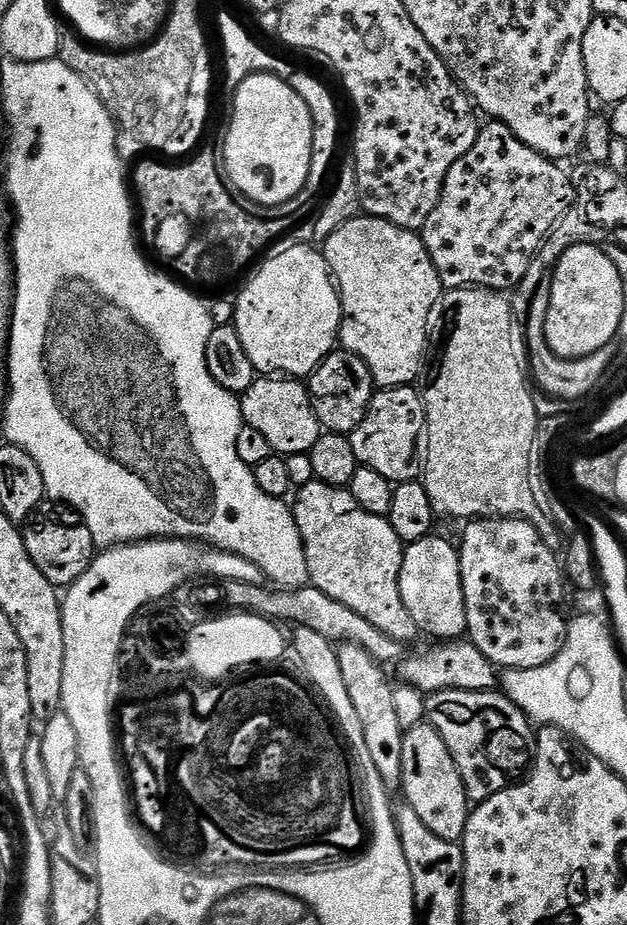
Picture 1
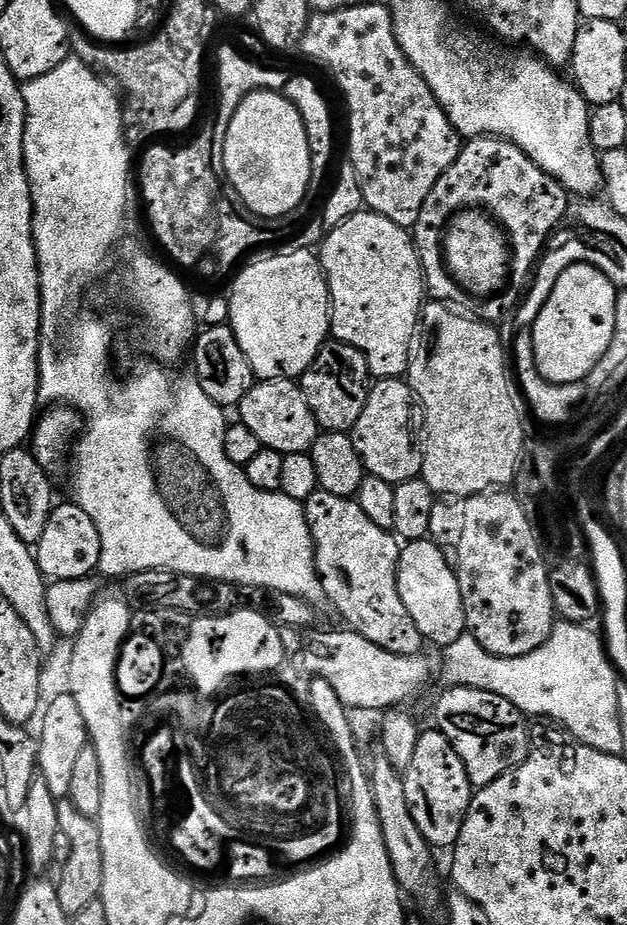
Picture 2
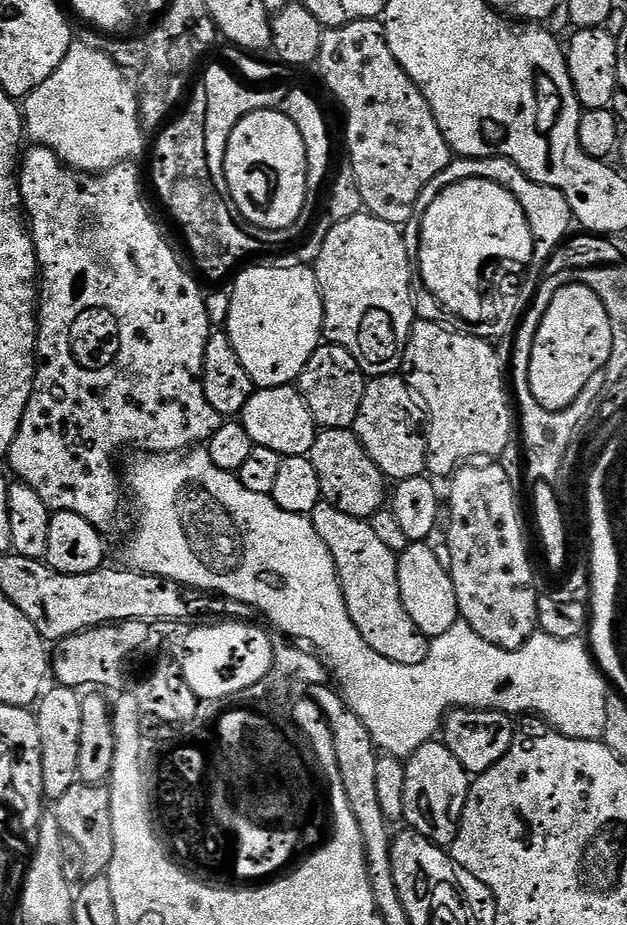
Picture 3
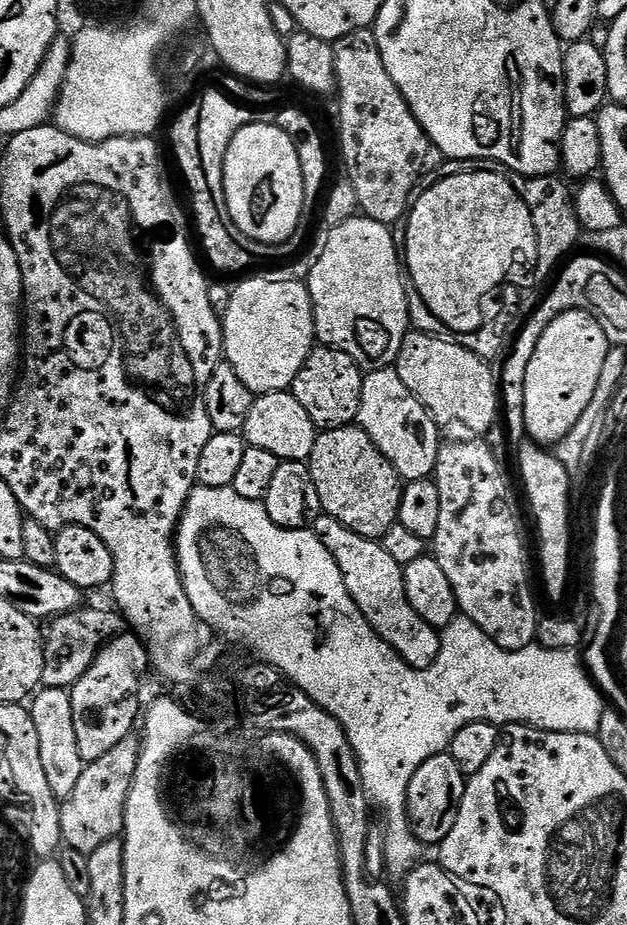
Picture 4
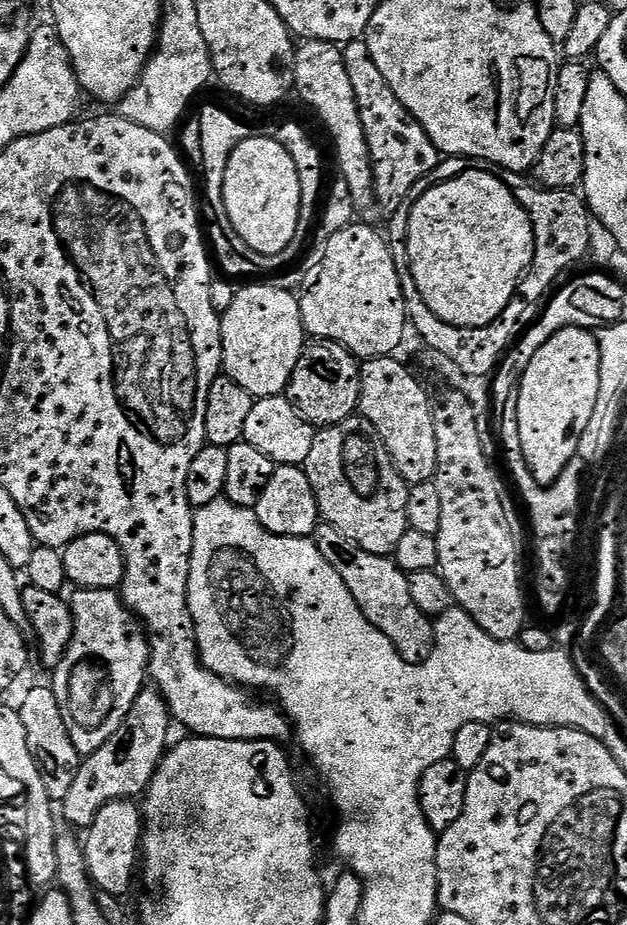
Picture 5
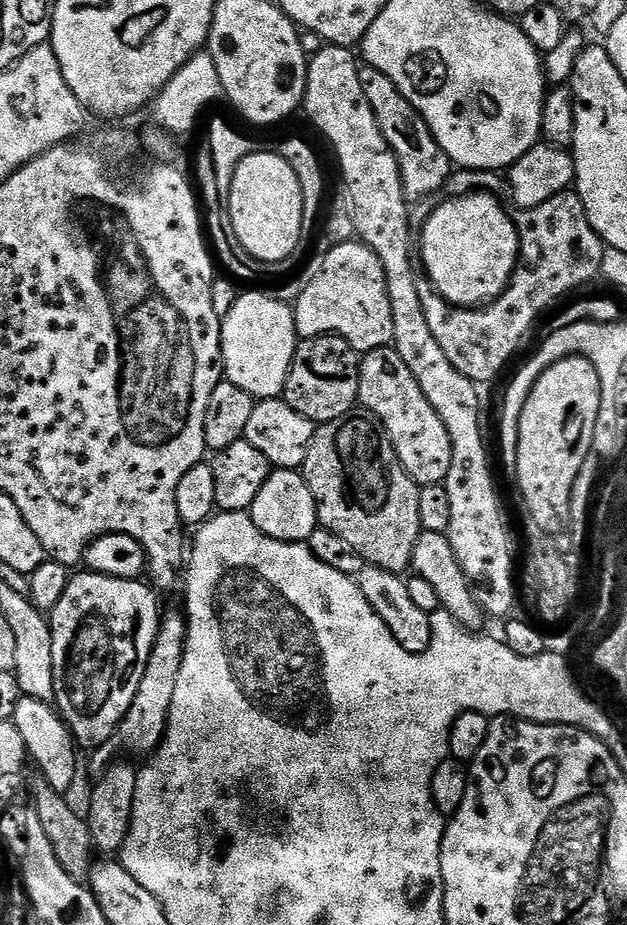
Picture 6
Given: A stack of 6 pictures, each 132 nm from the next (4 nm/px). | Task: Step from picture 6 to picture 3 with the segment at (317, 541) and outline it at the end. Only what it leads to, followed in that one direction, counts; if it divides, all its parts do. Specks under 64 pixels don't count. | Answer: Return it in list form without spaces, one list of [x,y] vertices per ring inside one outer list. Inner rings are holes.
[[[320,503],[310,519],[314,530],[318,530],[318,538],[326,542],[334,558],[342,594],[346,598],[346,610],[350,610],[350,618],[354,626],[358,626],[358,634],[366,638],[366,646],[382,654],[382,658],[390,658],[390,662],[418,666],[418,662],[428,656],[430,640],[420,633],[418,626],[414,626],[410,614],[406,614],[406,606],[402,606],[402,594],[398,590],[397,553],[390,551],[374,535],[368,520],[342,514],[342,510],[330,503]]]

